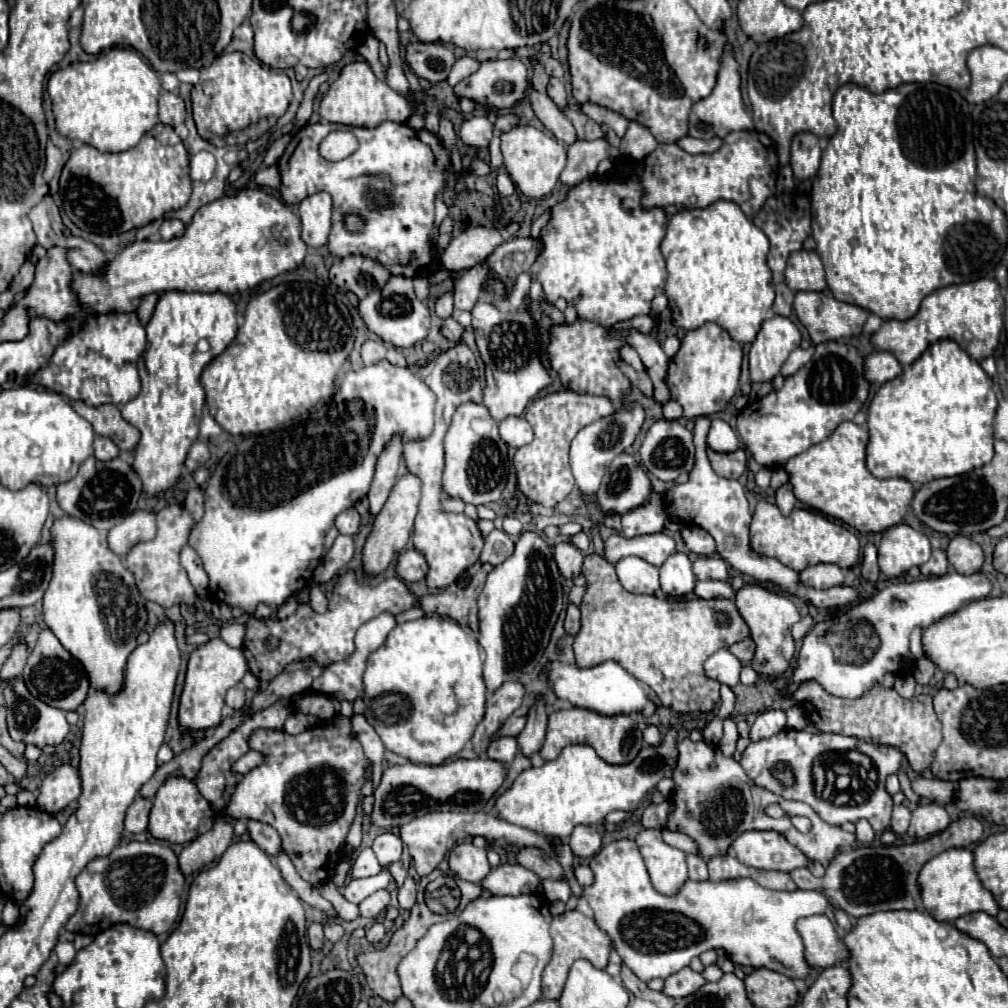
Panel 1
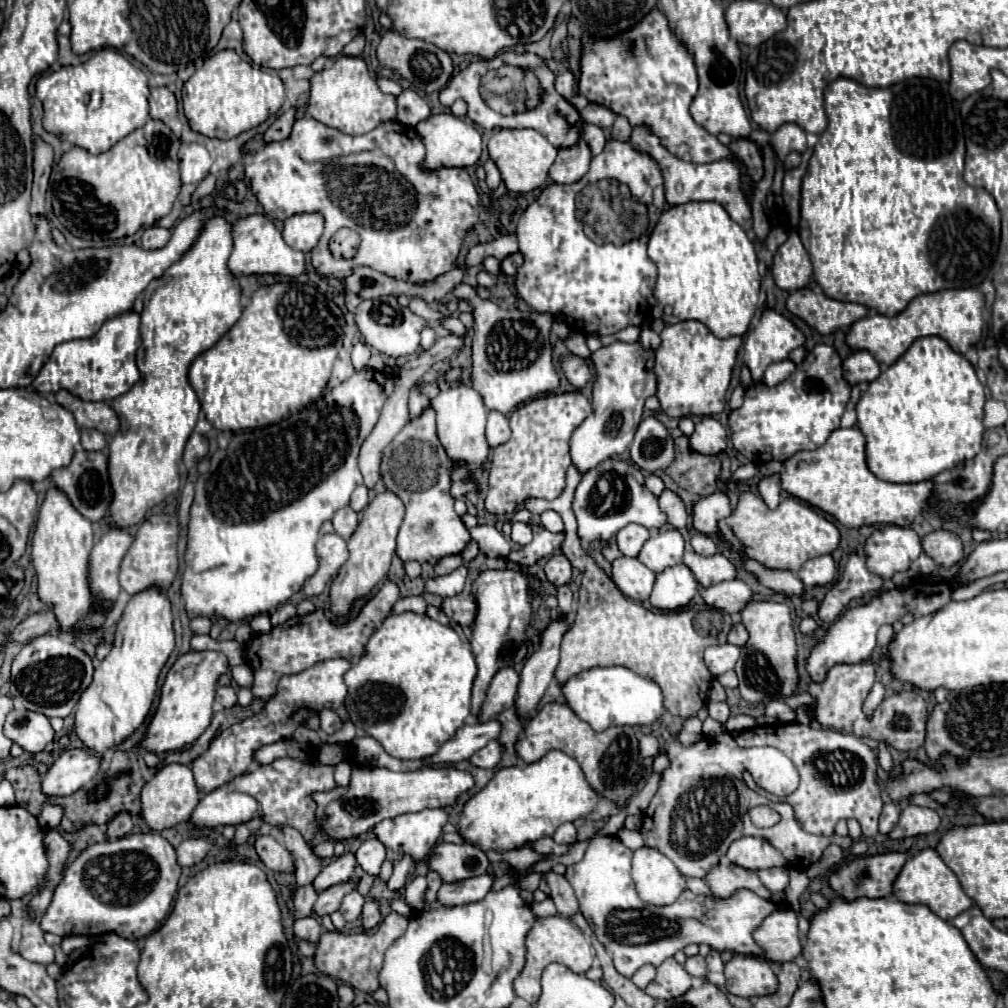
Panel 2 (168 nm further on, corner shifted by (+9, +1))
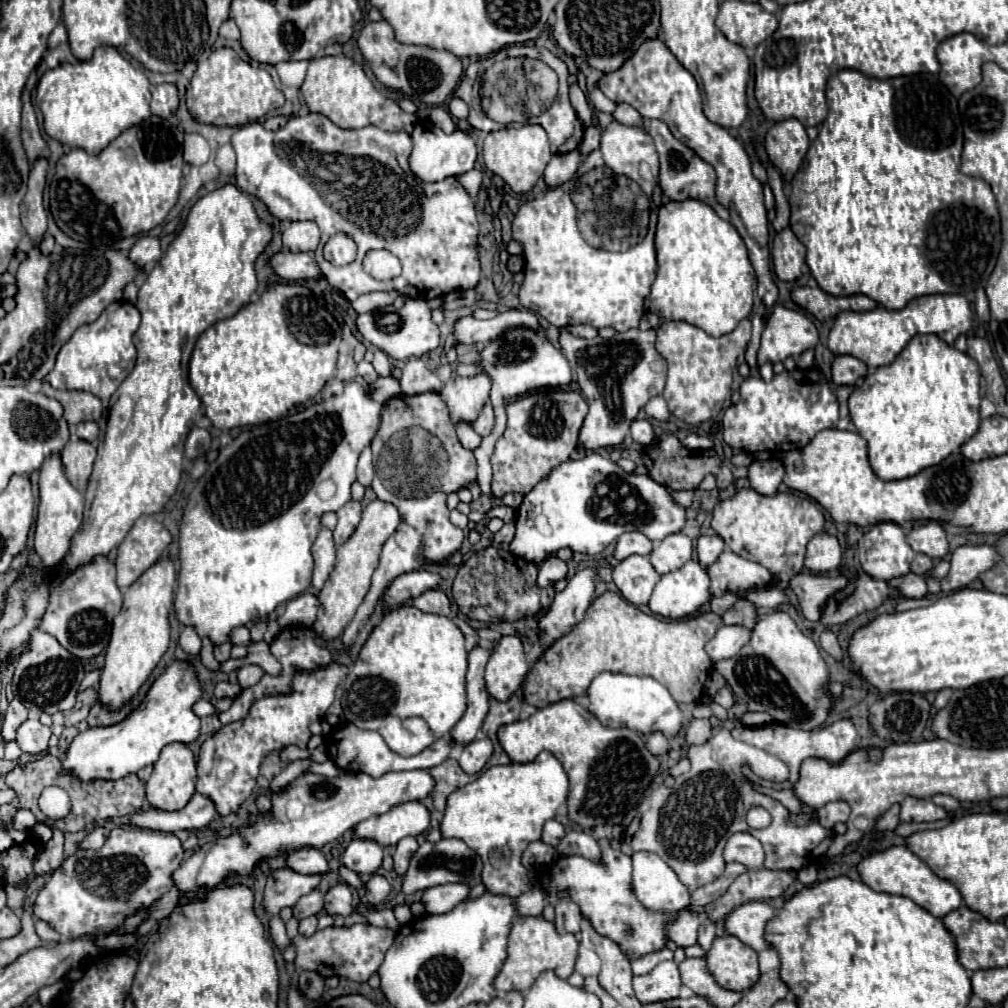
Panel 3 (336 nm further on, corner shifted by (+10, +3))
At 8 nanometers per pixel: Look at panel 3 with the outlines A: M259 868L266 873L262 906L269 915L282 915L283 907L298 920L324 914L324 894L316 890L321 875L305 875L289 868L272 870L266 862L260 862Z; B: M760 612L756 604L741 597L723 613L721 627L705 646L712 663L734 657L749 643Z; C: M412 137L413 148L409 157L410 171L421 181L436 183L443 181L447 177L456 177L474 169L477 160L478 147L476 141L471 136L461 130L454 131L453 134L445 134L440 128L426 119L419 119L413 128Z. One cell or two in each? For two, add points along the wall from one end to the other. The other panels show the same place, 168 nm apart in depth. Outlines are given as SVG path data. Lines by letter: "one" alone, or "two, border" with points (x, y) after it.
A: two, border (315, 890), (313, 889), (303, 894), (292, 905), (290, 910)
B: two, border (722, 624), (742, 624), (751, 630)
C: one

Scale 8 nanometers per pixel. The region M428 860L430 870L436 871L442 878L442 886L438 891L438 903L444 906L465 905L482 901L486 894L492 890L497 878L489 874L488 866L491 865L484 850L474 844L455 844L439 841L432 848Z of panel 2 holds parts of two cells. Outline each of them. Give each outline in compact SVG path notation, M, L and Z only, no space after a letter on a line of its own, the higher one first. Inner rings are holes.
M439 841L427 860L429 869L436 871L446 883L482 876L491 865L484 850L469 843L458 845Z
M488 872L470 880L443 882L438 891L438 903L444 906L465 905L482 901L486 894L492 890L497 878Z

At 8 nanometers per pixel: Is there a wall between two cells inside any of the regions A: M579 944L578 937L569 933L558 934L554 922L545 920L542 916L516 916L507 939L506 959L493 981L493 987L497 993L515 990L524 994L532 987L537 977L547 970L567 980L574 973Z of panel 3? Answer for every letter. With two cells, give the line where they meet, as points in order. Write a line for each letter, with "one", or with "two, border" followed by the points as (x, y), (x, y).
A: one

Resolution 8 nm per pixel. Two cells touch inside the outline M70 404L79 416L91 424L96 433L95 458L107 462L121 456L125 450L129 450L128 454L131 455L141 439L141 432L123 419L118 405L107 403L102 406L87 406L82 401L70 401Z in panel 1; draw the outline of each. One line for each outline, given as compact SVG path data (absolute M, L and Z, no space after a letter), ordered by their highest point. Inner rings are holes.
M70 401L70 404L79 416L91 424L96 435L113 440L121 452L129 450L128 454L131 455L141 439L141 432L123 419L118 405L107 403L102 406L87 406L82 401Z
M96 435L94 440L94 455L95 458L103 462L113 460L118 456L121 456L122 452L113 440L107 437Z

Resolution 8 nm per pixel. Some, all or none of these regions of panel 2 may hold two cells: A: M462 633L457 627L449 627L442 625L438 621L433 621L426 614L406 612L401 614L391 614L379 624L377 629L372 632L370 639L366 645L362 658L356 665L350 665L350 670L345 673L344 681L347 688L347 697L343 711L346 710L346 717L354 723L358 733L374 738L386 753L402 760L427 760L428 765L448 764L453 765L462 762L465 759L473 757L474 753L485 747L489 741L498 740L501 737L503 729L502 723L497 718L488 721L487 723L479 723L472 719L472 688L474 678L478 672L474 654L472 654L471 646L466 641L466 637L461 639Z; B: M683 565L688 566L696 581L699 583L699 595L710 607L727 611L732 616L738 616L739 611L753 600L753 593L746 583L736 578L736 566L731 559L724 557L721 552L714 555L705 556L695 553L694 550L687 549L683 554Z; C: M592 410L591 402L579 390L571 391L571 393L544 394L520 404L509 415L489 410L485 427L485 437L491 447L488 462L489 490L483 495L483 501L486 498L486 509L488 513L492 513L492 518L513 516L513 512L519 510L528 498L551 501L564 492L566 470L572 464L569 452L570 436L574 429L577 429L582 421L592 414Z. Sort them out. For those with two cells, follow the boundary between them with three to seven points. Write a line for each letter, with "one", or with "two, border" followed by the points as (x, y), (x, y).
A: two, border (471, 720), (465, 723), (427, 760)
B: two, border (735, 578), (714, 582), (706, 586), (699, 586)
C: two, border (508, 415), (511, 434), (507, 440), (491, 450)

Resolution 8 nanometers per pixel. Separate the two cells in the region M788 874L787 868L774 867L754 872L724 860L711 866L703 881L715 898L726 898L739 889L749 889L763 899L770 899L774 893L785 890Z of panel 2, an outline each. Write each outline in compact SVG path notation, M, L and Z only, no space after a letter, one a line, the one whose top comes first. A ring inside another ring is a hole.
M726 860L711 866L711 869L707 870L703 877L703 881L715 898L729 897L730 894L736 893L739 889L749 889L763 899L770 899L773 895L772 891L769 891L762 884L757 873L728 863Z
M774 867L771 869L757 870L755 873L760 877L762 884L772 893L783 892L789 881L787 868Z

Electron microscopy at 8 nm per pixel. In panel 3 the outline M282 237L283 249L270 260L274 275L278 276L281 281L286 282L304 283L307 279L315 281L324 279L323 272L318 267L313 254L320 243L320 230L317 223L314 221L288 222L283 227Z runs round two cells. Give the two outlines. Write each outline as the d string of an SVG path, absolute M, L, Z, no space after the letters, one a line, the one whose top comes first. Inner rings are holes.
M314 221L288 222L282 237L283 248L288 251L314 253L320 243L320 230Z
M283 248L272 257L270 266L281 281L304 283L307 279L324 279L312 252L293 253Z

